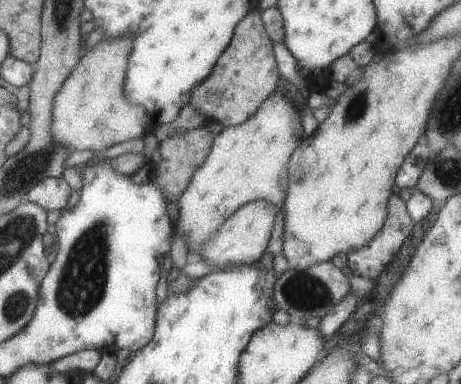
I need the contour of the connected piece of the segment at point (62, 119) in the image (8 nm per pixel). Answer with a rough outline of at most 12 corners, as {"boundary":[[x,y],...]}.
{"boundary":[[102,37],[54,98],[53,141],[96,153],[144,137],[123,92],[131,38]]}

